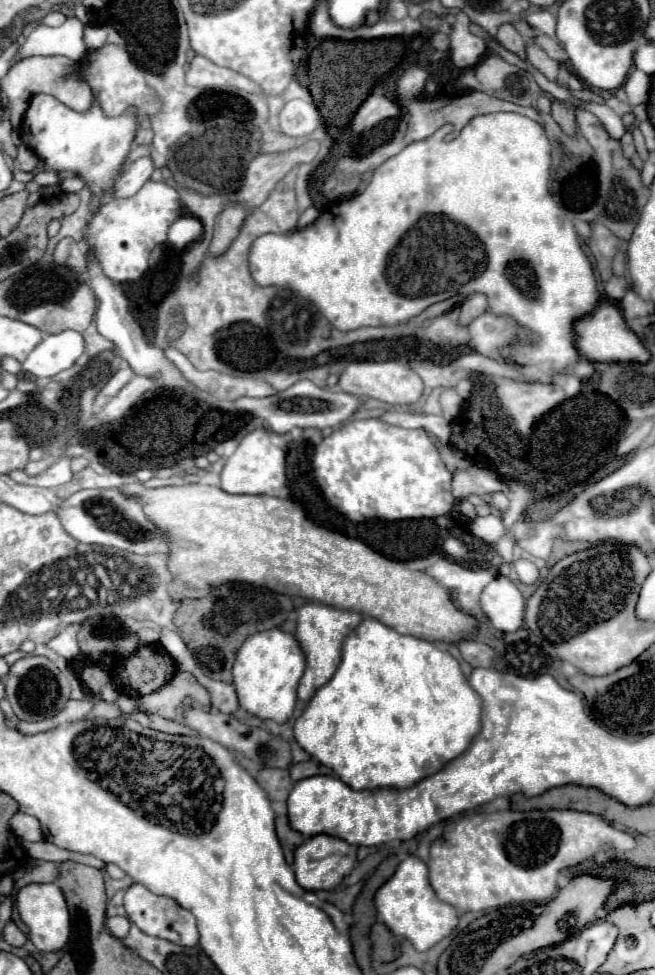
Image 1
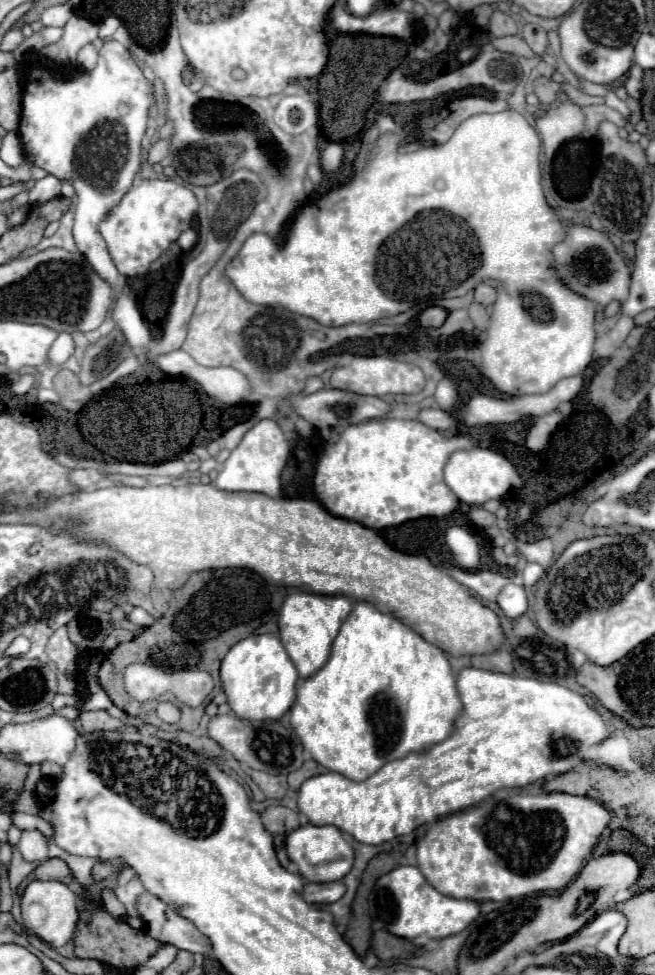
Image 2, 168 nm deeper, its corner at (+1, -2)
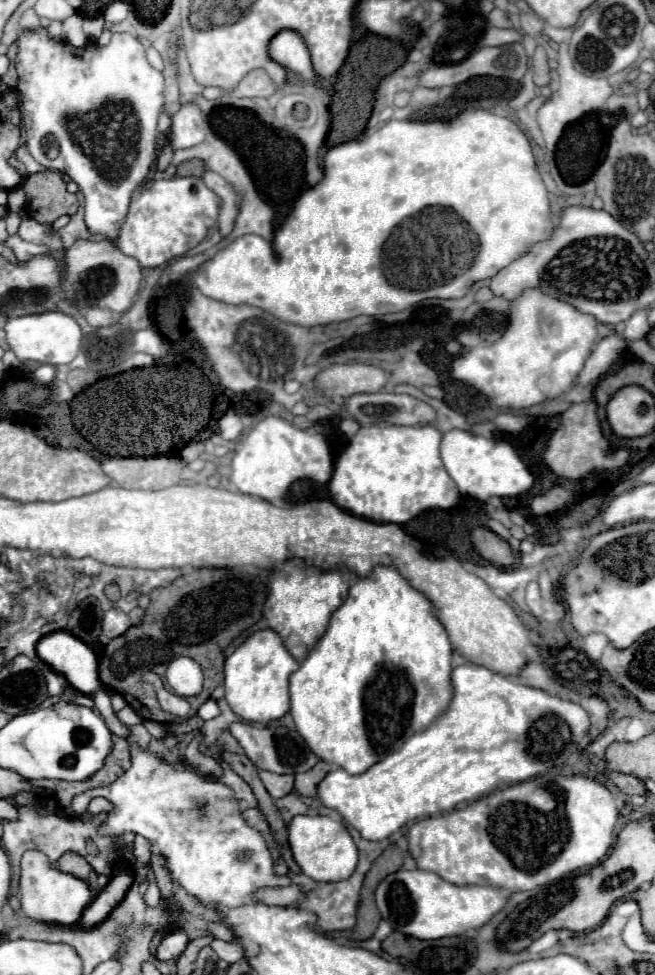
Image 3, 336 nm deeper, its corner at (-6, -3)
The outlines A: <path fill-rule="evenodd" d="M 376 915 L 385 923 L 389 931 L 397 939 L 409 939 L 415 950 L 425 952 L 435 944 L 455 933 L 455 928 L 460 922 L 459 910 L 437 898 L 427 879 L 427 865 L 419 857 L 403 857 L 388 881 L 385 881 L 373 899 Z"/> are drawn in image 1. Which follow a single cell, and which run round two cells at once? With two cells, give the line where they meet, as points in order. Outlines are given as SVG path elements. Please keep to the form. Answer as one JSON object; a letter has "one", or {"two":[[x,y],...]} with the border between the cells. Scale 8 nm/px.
{"A":"one"}

